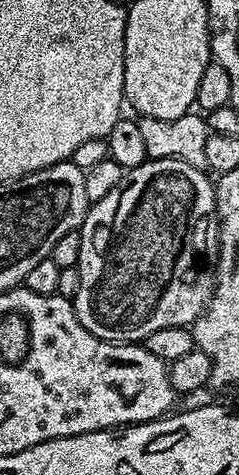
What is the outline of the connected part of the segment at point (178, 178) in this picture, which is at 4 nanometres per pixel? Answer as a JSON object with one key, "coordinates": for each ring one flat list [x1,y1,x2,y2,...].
{"coordinates":[[149,159,138,165,136,168,129,170,125,174,123,181,109,193,108,196,102,197,101,200,93,202,88,208,88,215,85,217,82,226,79,228,81,240,88,239,108,239,108,263,95,263,88,257,81,258,78,264,80,271,80,280,76,283,76,295,74,294,74,306,76,316,82,321,82,325,94,337,98,337,107,343,135,343,139,344,150,334,166,329,167,327,183,327,192,325,199,320,206,304,210,299,210,287,207,287,202,280,196,276,196,258,200,255,200,247,196,244,196,230,200,227,200,222,216,211,216,192,214,190,213,180,208,180,209,176,203,170,194,165,190,165,184,159]]}

